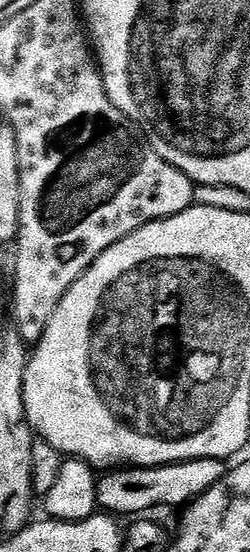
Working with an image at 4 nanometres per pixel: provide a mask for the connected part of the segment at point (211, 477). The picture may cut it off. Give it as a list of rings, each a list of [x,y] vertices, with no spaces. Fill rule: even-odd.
[[[197,458],[182,460],[176,464],[158,464],[152,468],[119,466],[108,476],[100,475],[97,479],[97,505],[104,513],[116,517],[135,518],[147,514],[150,508],[175,508],[186,506],[197,499],[205,490],[209,490],[229,471],[222,460]]]

